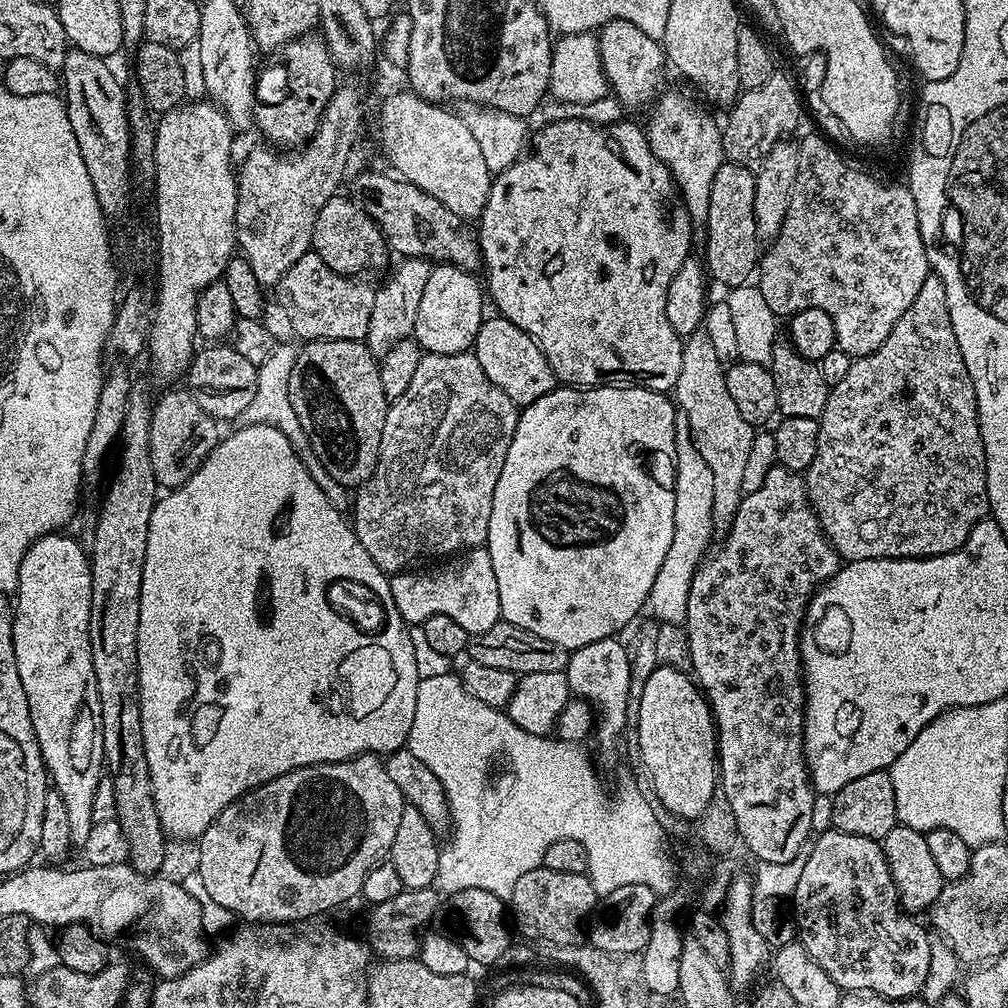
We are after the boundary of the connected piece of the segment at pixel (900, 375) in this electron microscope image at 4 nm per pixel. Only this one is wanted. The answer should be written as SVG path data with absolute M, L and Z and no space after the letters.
M935 274L928 275L926 282L922 282L922 290L918 290L914 302L910 302L910 310L906 310L906 314L902 314L902 318L894 322L890 338L886 338L886 342L882 342L882 346L878 346L874 354L855 357L842 382L831 385L826 398L826 410L822 410L819 422L818 454L814 454L814 462L810 462L804 476L804 485L808 487L808 501L816 511L816 517L826 538L845 561L878 558L921 560L927 556L950 554L961 548L970 530L974 530L976 523L989 515L986 450L982 446L974 382L966 370L966 362L962 362L962 350L958 346L958 338L954 338L954 326L950 322L950 310L946 302L946 286L942 286L942 278L938 278Z

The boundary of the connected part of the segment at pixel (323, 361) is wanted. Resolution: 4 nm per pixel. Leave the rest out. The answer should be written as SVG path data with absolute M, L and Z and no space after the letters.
M310 340L303 347L299 349L290 372L290 405L298 414L314 454L322 466L326 466L326 474L342 487L355 490L368 481L370 474L374 474L382 446L382 426L386 426L390 403L382 390L377 357L372 355L363 340Z

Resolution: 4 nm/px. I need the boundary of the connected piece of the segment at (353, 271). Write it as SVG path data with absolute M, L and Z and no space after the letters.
M344 194L332 196L330 202L326 202L322 210L318 210L318 222L314 222L311 251L316 252L318 258L322 258L326 266L330 266L330 270L353 278L382 267L387 262L388 256L390 257L390 249L388 243L384 241L384 235L380 233L380 227L372 221L370 214L366 214L366 210L359 208L351 198Z

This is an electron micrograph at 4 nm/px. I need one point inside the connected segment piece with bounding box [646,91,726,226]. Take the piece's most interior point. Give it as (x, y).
(689, 143)

